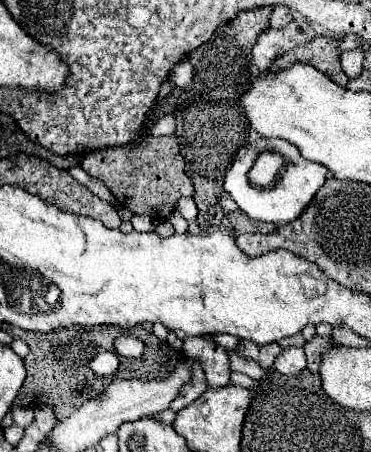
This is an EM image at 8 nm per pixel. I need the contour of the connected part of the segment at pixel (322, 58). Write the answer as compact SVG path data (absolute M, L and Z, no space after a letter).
M317 36L315 40L309 40L309 42L293 48L289 52L285 52L281 58L277 58L273 62L271 70L285 70L295 62L305 62L305 64L315 66L325 76L329 76L335 84L347 86L349 78L341 70L341 60L339 60L337 46L339 46L339 42L335 38Z

